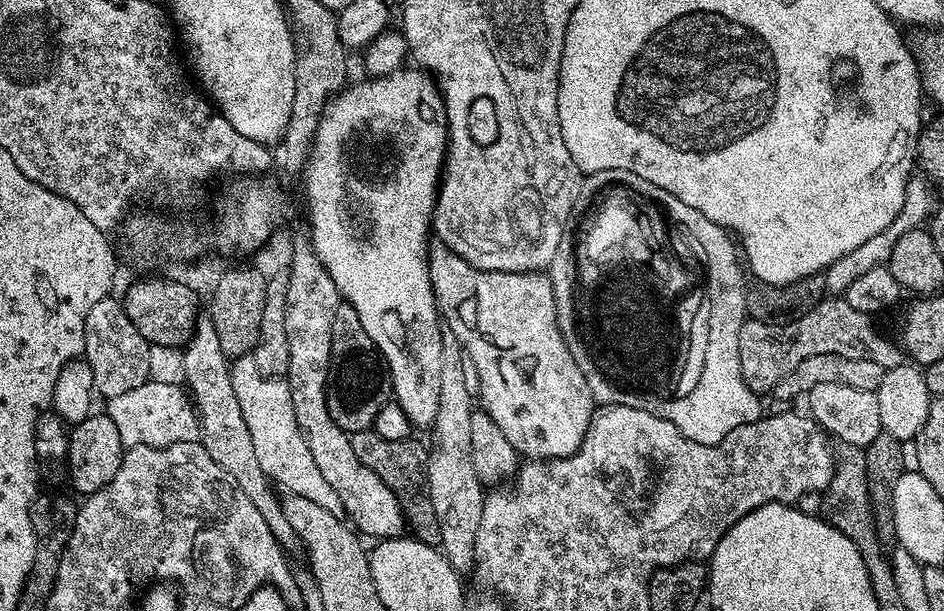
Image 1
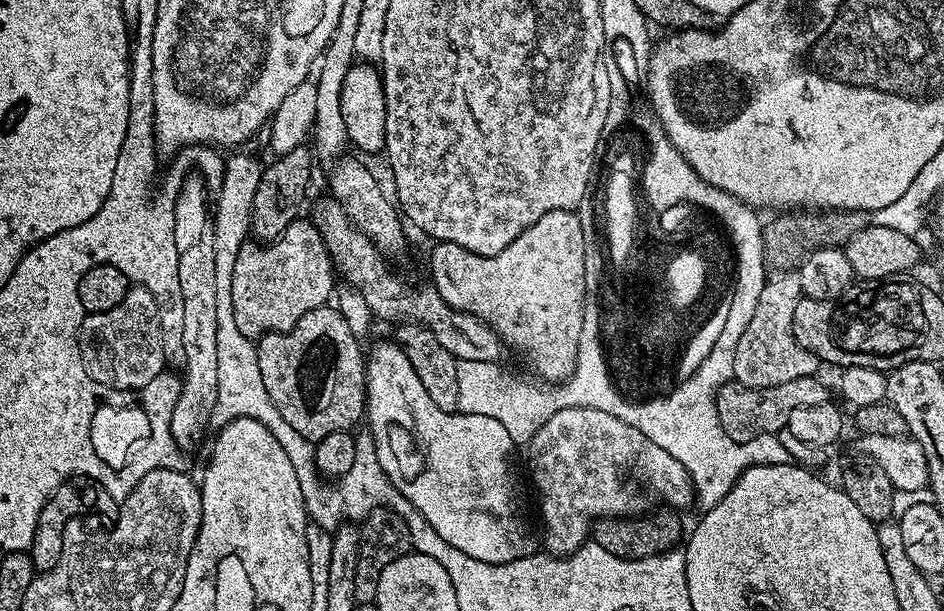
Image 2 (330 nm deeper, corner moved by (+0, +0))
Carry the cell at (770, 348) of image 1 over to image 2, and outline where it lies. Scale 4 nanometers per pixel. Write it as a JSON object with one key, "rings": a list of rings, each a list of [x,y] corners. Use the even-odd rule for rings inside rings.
{"rings":[[[799,271],[776,272],[767,277],[758,306],[754,306],[754,314],[750,322],[746,322],[746,330],[742,330],[742,338],[738,338],[738,346],[734,350],[732,375],[735,383],[751,388],[782,386],[782,382],[794,382],[794,378],[806,378],[819,373],[821,360],[803,348],[792,333],[794,309],[803,296]]]}

